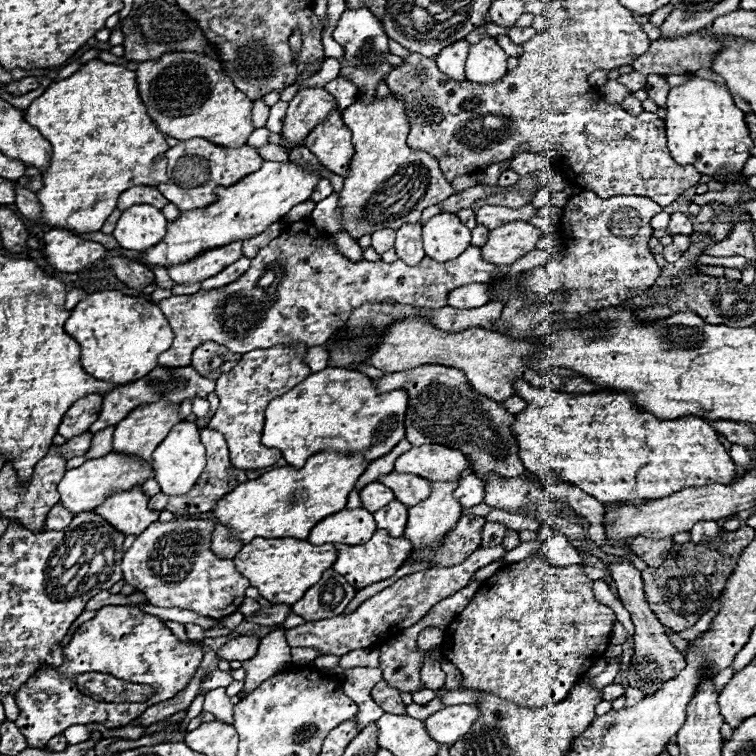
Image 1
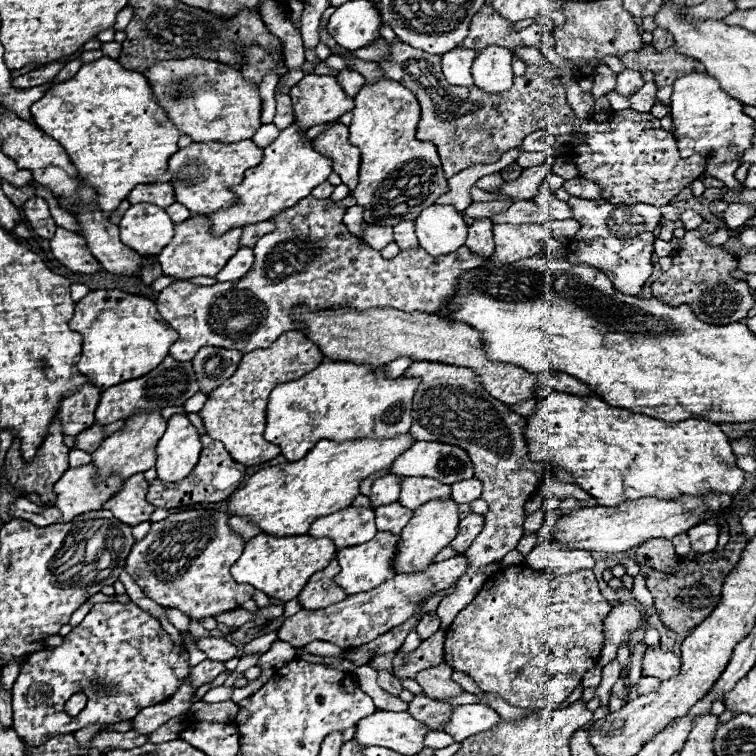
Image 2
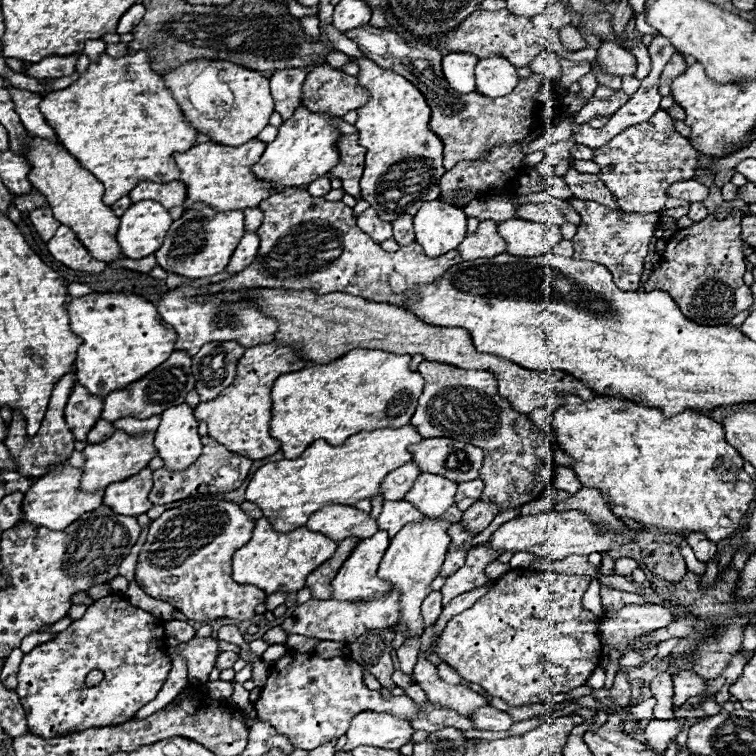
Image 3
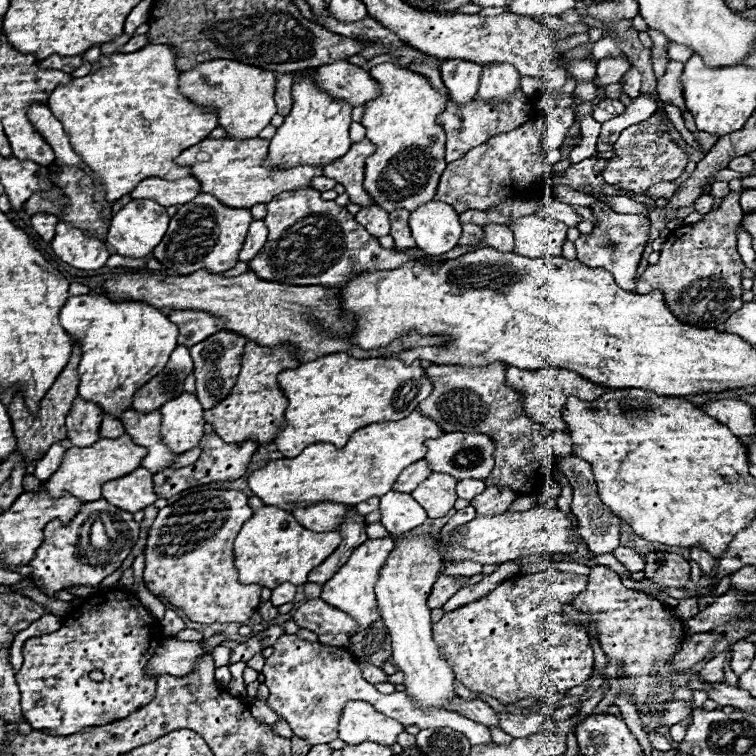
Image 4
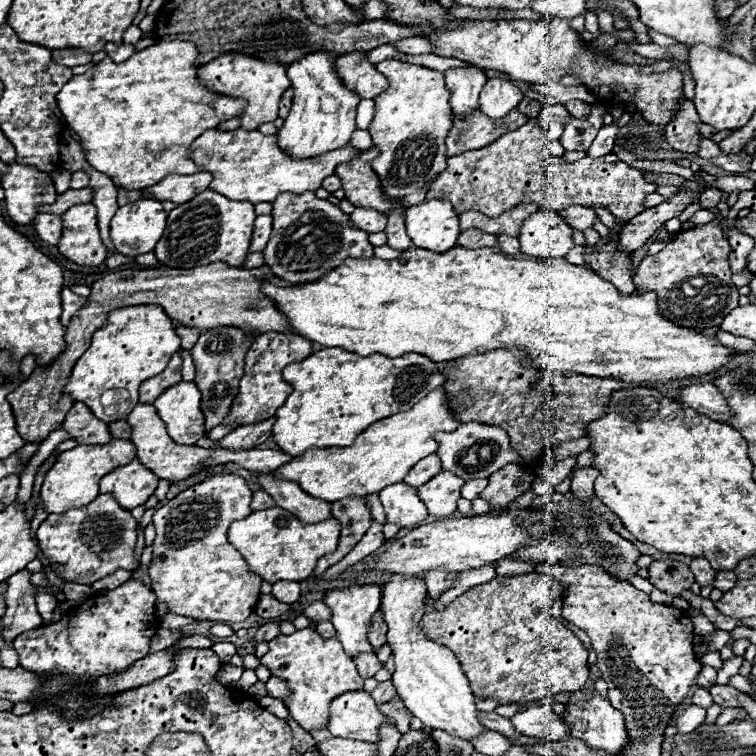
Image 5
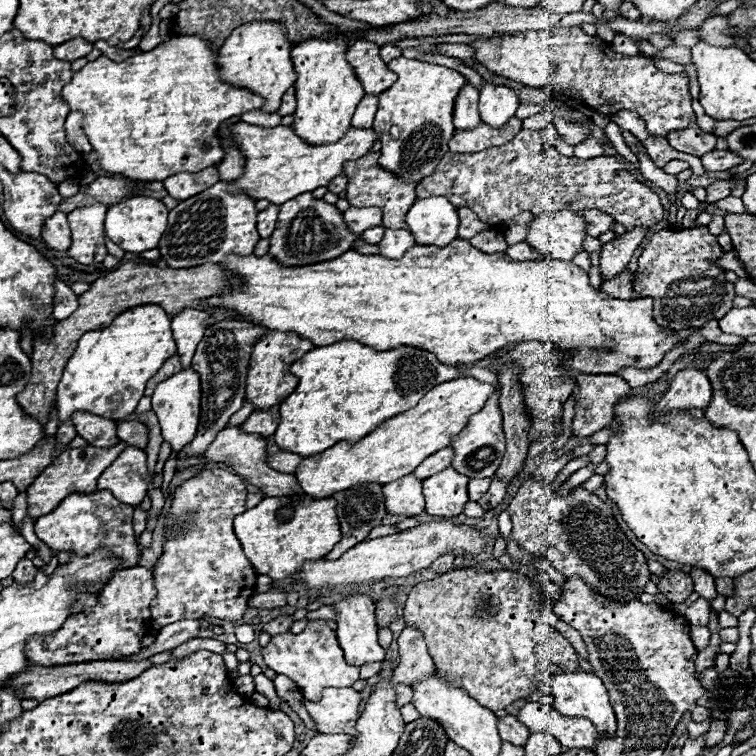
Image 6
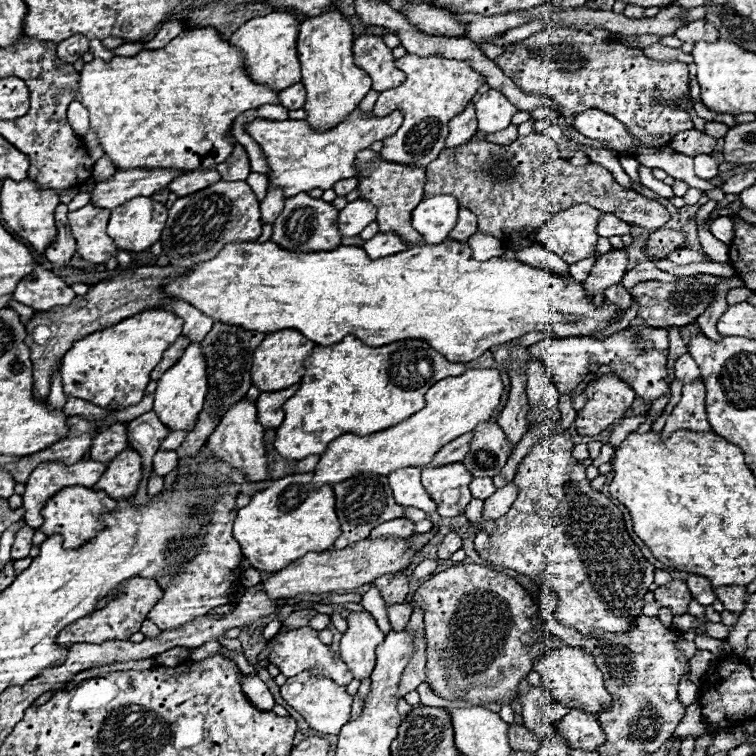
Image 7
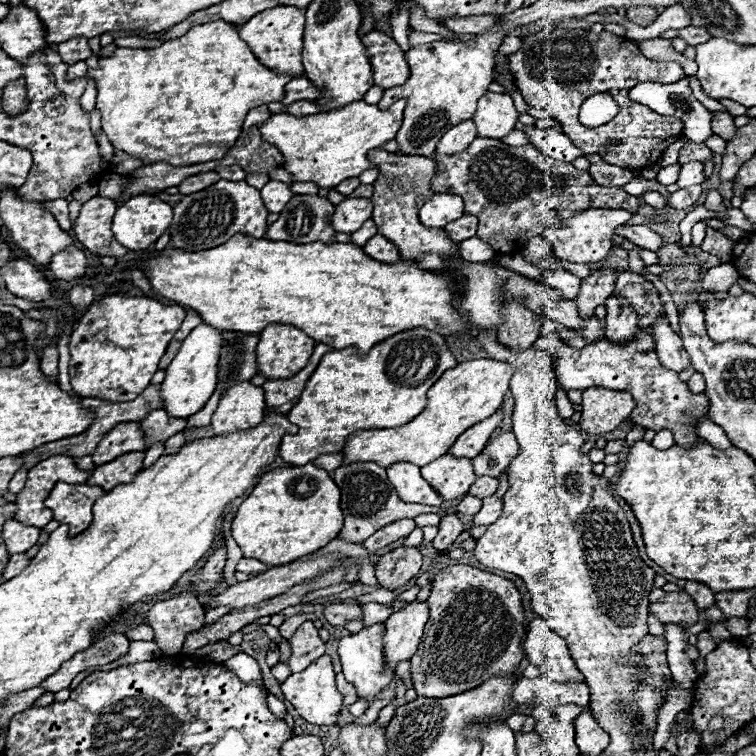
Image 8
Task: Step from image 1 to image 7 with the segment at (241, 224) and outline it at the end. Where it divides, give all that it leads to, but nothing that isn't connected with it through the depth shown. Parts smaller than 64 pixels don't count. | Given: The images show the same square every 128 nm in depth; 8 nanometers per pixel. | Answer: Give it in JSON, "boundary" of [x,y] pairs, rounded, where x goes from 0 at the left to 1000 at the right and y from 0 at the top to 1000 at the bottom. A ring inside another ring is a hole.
{"boundary":[[[447,13],[405,24],[397,32],[397,45],[392,53],[394,77],[399,85],[399,111],[405,119],[405,159],[413,169],[439,169],[447,164],[466,143],[474,143],[476,132],[489,122],[489,101],[468,85],[466,77],[466,34]]]}

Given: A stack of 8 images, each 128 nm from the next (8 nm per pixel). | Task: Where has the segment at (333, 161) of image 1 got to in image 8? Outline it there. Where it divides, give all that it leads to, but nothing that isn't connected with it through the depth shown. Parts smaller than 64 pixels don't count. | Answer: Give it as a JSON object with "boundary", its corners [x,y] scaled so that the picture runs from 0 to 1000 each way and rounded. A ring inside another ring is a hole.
{"boundary":[[[500,196],[497,201],[487,201],[487,209],[503,225],[495,241],[495,257],[489,262],[495,267],[492,291],[497,294],[500,307],[524,323],[532,341],[556,344],[553,347],[556,354],[563,354],[563,357],[590,354],[587,341],[608,339],[606,325],[590,312],[587,304],[563,302],[553,291],[553,278],[558,275],[561,265],[569,265],[574,257],[569,251],[569,238],[577,228],[577,214],[561,206],[524,206],[519,201],[508,201]]]}

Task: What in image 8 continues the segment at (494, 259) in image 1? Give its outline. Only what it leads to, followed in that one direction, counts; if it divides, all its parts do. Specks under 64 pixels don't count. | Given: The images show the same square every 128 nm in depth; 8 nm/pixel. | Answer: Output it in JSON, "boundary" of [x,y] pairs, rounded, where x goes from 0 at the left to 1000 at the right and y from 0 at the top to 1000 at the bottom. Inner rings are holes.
{"boundary":[[[778,275],[778,278],[767,278],[765,283],[757,283],[746,296],[738,299],[725,299],[720,304],[720,312],[730,328],[730,333],[749,347],[762,347],[762,349],[783,349],[783,347],[794,347],[804,339],[810,320],[807,315],[812,312],[815,299],[828,296],[836,288],[833,280],[825,278],[794,278],[794,275]]]}

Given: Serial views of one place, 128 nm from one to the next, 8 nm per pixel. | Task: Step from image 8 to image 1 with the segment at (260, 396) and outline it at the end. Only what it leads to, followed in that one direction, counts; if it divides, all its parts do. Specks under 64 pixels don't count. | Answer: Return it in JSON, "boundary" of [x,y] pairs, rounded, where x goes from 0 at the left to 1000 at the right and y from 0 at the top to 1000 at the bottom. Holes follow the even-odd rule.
{"boundary":[[[481,672],[468,675],[450,675],[429,688],[423,688],[410,709],[407,717],[415,722],[423,720],[481,720],[492,712],[497,704],[497,690],[492,688],[492,680]]]}

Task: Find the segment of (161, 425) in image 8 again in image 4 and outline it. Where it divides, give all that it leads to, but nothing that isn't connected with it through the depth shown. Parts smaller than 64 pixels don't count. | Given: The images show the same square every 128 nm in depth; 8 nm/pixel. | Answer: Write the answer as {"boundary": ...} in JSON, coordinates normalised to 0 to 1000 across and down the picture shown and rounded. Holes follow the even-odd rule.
{"boundary":[[[140,548],[135,556],[135,563],[132,563],[132,579],[156,579],[161,574],[164,574],[164,563],[159,561],[159,556]]]}

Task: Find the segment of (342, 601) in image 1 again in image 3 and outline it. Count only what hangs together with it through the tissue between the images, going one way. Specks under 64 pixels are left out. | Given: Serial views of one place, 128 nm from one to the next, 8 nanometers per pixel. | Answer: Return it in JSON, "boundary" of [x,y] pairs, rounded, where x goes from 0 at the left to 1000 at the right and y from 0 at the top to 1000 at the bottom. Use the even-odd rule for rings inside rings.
{"boundary":[[[458,712],[458,714],[452,714],[452,717],[447,720],[447,725],[444,725],[444,733],[442,733],[437,741],[431,741],[429,746],[423,746],[423,749],[407,762],[405,778],[410,780],[413,791],[418,791],[418,794],[431,794],[431,791],[437,794],[437,791],[439,791],[439,775],[437,775],[437,770],[439,770],[439,765],[444,762],[450,746],[455,746],[458,735],[466,730],[466,725],[471,725],[471,720],[474,720],[471,712]]]}

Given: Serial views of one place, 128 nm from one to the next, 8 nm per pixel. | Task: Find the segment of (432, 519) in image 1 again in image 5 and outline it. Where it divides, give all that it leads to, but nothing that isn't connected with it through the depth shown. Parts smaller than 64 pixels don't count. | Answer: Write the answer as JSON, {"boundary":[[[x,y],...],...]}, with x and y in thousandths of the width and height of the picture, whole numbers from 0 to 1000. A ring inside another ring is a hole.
{"boundary":[[[516,762],[505,775],[503,810],[513,825],[513,852],[524,876],[519,902],[537,937],[545,942],[545,947],[556,950],[563,963],[582,963],[614,979],[624,979],[640,968],[640,963],[630,950],[632,939],[619,899],[608,886],[603,868],[585,852],[566,847],[556,831],[563,786],[558,762]]]}

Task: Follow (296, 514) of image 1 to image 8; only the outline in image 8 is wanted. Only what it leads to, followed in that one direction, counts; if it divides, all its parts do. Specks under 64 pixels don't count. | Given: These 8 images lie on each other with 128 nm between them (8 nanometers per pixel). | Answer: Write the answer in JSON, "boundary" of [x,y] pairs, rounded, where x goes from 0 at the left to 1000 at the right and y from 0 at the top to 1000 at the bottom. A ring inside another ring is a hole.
{"boundary":[[[624,476],[606,481],[603,487],[587,492],[582,503],[566,516],[566,534],[561,545],[545,558],[526,566],[466,571],[450,595],[455,614],[497,611],[505,619],[513,619],[521,611],[542,611],[550,616],[569,614],[577,608],[577,603],[590,601],[614,569],[624,566],[635,556],[643,556],[661,540],[680,492],[680,484],[659,476]]]}

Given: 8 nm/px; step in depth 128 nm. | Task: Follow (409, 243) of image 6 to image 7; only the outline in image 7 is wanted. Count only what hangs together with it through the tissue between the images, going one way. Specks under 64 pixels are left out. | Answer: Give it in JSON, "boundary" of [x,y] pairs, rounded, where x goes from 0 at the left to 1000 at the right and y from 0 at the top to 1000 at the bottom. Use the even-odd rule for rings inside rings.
{"boundary":[[[500,307],[492,317],[487,317],[481,323],[481,331],[487,333],[489,341],[511,341],[511,339],[526,336],[537,328],[540,328],[540,323],[534,317],[529,317],[529,312],[521,307]]]}

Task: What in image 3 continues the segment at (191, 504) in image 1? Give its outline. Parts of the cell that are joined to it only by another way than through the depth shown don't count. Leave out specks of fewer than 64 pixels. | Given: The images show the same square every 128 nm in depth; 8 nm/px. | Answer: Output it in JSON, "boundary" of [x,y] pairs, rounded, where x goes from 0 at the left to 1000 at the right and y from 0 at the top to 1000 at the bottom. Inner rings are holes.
{"boundary":[[[270,577],[267,587],[270,587],[267,603],[249,622],[225,624],[220,619],[212,619],[204,624],[204,646],[196,653],[196,661],[201,667],[225,667],[233,661],[262,656],[262,653],[299,653],[299,651],[310,651],[312,646],[320,643],[320,638],[325,635],[328,622],[333,616],[333,608],[299,595],[294,587],[288,587],[278,577]]]}

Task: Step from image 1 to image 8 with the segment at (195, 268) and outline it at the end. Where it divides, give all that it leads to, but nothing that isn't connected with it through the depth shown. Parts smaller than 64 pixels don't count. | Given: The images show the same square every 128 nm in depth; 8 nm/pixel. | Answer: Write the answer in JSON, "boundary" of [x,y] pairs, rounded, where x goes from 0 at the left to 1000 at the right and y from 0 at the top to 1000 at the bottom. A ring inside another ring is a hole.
{"boundary":[[[291,238],[267,254],[243,259],[230,272],[230,291],[222,302],[225,320],[222,328],[238,328],[243,333],[265,333],[270,328],[286,328],[304,317],[310,310],[328,310],[333,315],[347,315],[352,310],[354,278],[344,262],[344,254],[328,246],[323,238],[304,241]]]}

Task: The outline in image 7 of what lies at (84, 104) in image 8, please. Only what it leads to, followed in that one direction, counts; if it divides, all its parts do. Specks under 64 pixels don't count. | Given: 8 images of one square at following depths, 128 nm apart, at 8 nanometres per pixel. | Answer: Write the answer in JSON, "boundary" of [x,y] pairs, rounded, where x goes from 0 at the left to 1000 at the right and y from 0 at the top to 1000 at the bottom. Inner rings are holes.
{"boundary":[[[95,135],[90,140],[90,161],[95,167],[95,172],[103,177],[103,180],[114,180],[114,175],[119,172],[119,164],[116,164],[116,146],[106,138],[106,135]]]}

